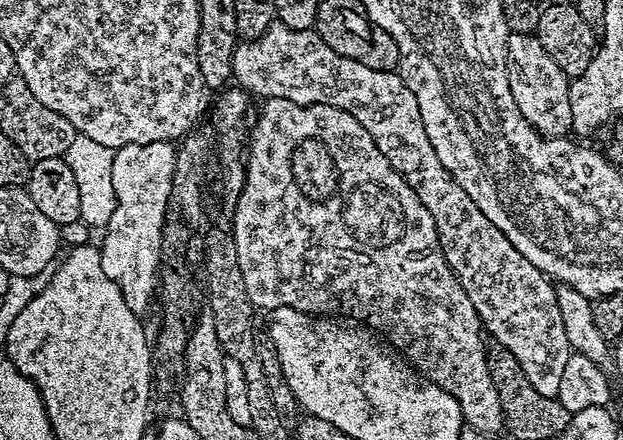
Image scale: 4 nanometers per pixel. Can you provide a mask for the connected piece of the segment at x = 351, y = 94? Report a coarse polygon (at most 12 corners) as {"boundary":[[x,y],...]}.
{"boundary":[[275,21],[234,48],[259,99],[364,124],[428,212],[485,333],[557,398],[555,283],[432,148],[401,74]]}

